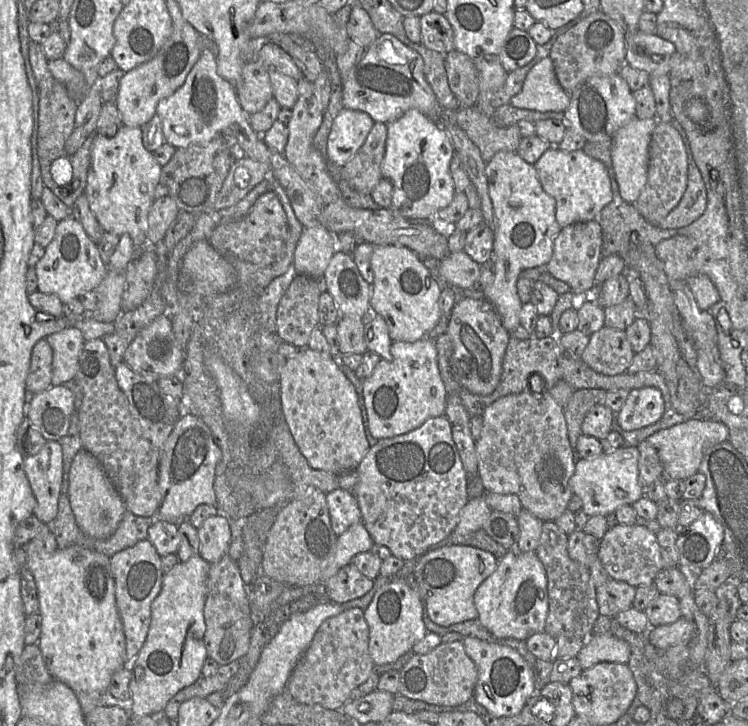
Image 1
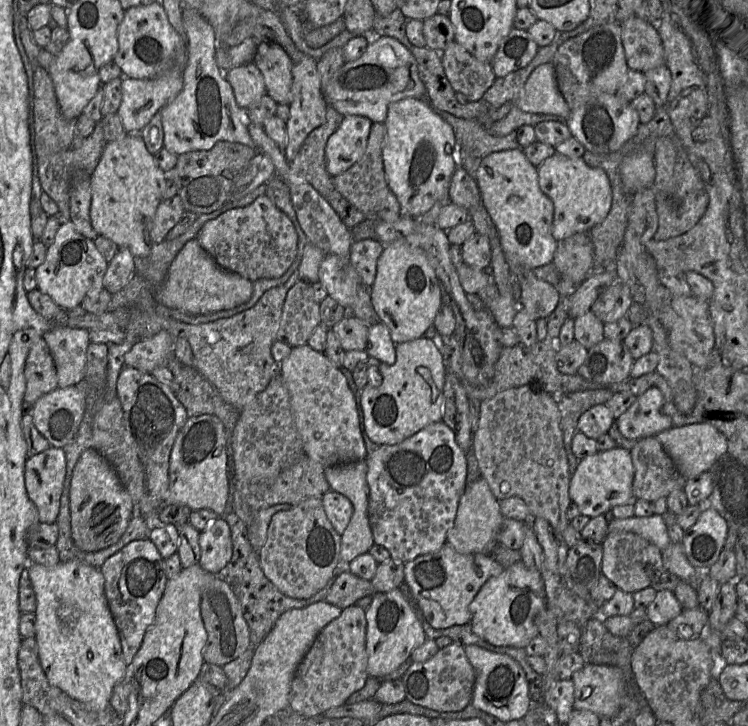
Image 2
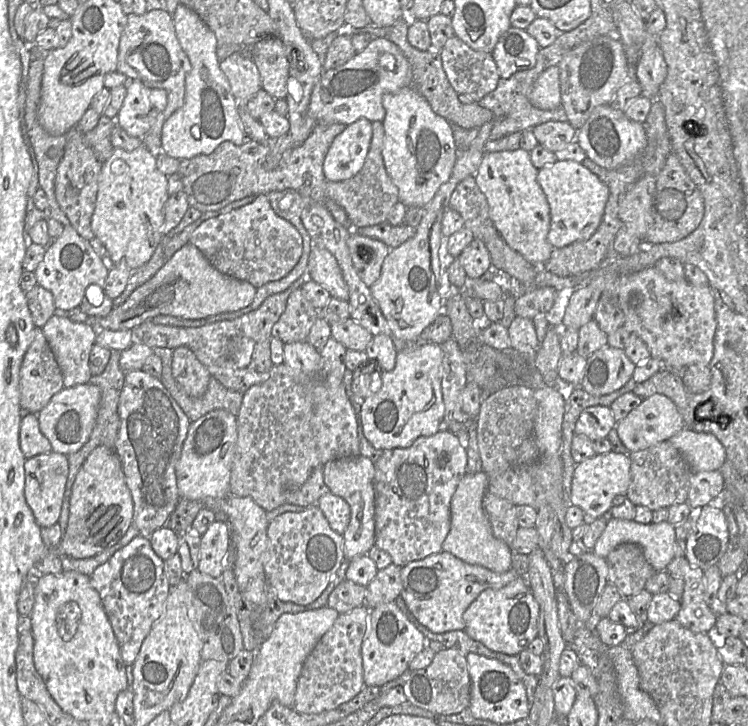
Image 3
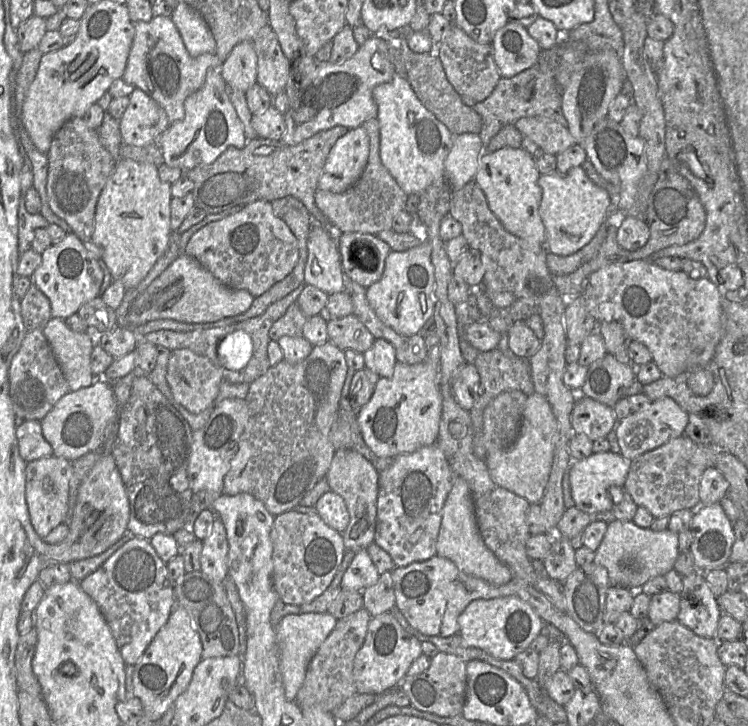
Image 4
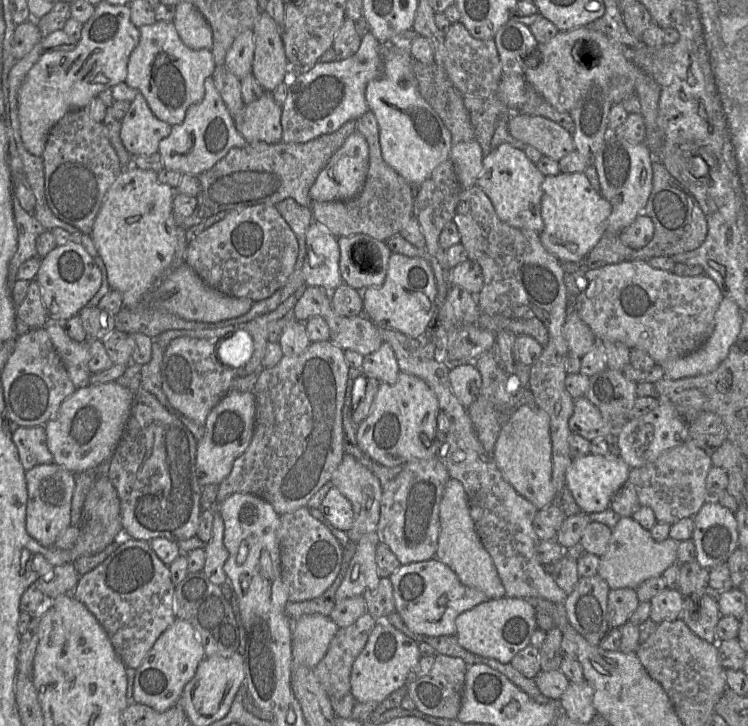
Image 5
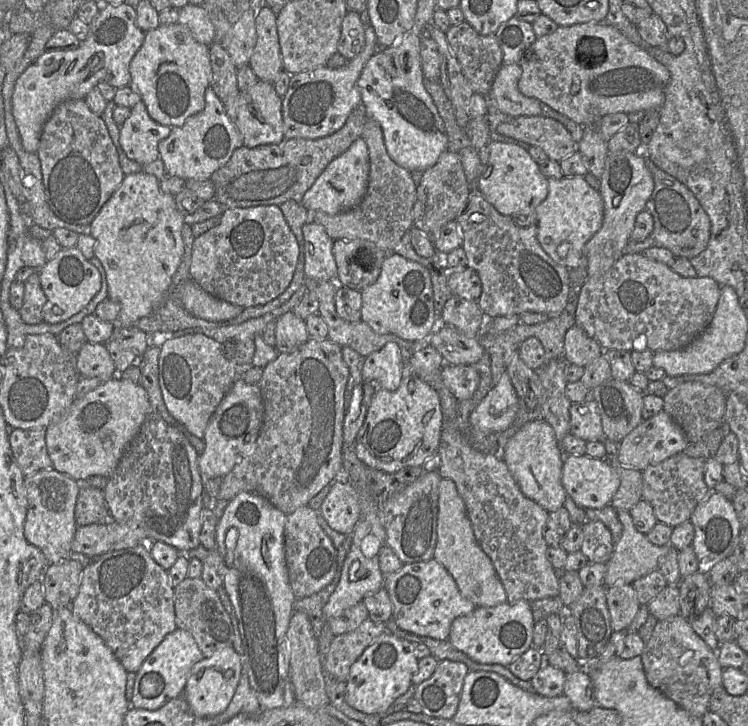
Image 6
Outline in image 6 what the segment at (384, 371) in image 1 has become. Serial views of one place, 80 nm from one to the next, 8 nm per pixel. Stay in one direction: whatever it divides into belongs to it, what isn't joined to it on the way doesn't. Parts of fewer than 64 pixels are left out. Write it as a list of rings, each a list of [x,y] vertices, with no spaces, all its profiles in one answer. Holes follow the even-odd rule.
[[[407,363],[405,376],[397,390],[377,388],[354,449],[367,466],[387,473],[431,465],[437,456],[442,427],[443,413],[437,391],[411,372]]]

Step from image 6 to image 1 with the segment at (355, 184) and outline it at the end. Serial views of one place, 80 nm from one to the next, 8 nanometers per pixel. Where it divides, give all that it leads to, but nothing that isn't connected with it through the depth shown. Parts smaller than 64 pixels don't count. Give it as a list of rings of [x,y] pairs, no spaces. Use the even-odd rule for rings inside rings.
[[[343,107],[328,136],[327,161],[343,168],[362,147],[374,123],[369,114]]]

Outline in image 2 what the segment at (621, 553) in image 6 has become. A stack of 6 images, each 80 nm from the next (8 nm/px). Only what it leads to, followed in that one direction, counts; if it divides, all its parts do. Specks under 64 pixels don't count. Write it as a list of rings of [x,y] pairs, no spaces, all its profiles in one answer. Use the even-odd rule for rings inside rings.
[[[662,515],[632,516],[625,519],[614,518],[607,525],[607,533],[617,531],[636,533],[656,545],[661,551],[671,543]]]

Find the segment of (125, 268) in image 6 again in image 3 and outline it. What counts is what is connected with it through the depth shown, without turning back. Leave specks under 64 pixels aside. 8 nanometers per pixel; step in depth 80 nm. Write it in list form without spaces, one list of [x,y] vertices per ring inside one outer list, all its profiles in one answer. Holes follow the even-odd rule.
[[[144,144],[130,152],[114,148],[112,155],[102,163],[91,229],[94,238],[100,240],[105,246],[109,265],[124,261],[133,271],[150,260],[163,238],[164,205],[169,198],[167,181],[168,177],[157,168],[156,156],[152,155]]]

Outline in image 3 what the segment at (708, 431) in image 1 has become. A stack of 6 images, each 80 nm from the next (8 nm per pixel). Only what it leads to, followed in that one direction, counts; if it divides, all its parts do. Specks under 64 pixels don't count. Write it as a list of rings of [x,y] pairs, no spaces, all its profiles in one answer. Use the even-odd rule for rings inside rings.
[[[682,429],[669,441],[680,451],[693,473],[720,471],[726,461],[726,450],[713,434]]]

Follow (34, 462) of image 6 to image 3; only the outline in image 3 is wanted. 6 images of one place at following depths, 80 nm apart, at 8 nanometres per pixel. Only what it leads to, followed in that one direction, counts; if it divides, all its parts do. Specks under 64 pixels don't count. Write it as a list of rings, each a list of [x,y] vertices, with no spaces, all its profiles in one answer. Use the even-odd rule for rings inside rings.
[[[24,412],[19,431],[21,451],[26,459],[52,451],[49,440],[40,431],[36,414]]]

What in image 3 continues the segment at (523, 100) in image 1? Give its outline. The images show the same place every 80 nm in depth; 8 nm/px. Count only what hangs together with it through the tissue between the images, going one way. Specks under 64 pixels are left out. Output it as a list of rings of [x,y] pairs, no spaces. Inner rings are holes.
[[[558,66],[545,69],[534,82],[530,93],[530,103],[542,110],[561,106],[561,88]]]

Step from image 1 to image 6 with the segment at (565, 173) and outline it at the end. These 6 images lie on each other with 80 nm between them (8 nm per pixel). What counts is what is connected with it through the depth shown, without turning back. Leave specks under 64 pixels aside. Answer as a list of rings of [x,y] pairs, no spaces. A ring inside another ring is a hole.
[[[564,176],[548,179],[548,195],[536,207],[537,239],[543,250],[567,269],[582,264],[585,245],[599,231],[604,216],[604,203],[599,191],[593,189],[584,176]]]

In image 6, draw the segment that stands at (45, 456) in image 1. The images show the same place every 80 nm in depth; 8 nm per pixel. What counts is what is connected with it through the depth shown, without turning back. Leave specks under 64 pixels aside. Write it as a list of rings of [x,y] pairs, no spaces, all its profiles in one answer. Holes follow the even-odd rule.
[[[51,467],[25,476],[24,486],[28,500],[24,524],[26,540],[44,554],[48,564],[75,556],[71,544],[78,527],[75,521],[75,507],[80,491],[79,482]]]

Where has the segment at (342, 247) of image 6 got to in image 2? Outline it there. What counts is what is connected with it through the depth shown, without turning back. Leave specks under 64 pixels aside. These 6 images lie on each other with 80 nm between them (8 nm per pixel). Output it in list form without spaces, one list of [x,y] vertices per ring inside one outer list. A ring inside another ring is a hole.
[[[377,239],[361,240],[351,245],[350,263],[367,288],[375,282],[377,262],[383,251],[384,246]]]

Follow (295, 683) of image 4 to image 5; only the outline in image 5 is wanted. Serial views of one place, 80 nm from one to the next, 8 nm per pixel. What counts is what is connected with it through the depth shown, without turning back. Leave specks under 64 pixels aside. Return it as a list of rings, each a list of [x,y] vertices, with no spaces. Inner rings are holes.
[[[311,614],[293,620],[293,664],[314,669],[325,656],[337,631],[338,626],[330,616]]]

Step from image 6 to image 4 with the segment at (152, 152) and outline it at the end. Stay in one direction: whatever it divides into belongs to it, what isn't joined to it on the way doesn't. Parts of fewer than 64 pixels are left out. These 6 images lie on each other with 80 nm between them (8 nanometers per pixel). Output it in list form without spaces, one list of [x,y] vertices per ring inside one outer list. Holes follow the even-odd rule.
[[[135,87],[119,120],[122,143],[139,147],[153,144],[169,125],[167,115],[159,104]]]

